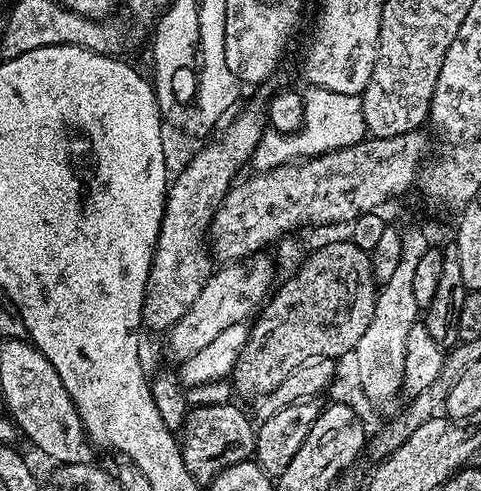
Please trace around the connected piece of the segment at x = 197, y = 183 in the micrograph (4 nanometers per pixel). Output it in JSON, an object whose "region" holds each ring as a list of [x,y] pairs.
{"region":[[[262,107],[259,108],[247,108],[227,129],[223,132],[223,137],[220,140],[212,139],[210,142],[212,144],[207,144],[191,161],[188,162],[187,168],[183,168],[179,172],[179,177],[172,179],[170,181],[169,187],[167,189],[167,204],[163,208],[163,221],[161,222],[161,230],[159,231],[159,241],[155,247],[155,257],[151,263],[151,269],[149,270],[149,278],[147,279],[147,293],[143,299],[143,328],[146,331],[160,332],[160,334],[166,333],[172,326],[177,323],[181,318],[185,318],[185,314],[189,314],[189,310],[193,306],[193,302],[197,302],[197,298],[201,295],[201,290],[205,290],[205,282],[209,282],[213,271],[213,257],[209,251],[209,233],[211,230],[211,219],[215,217],[215,211],[221,206],[221,202],[225,198],[225,194],[230,190],[231,187],[236,183],[237,177],[240,175],[239,167],[242,164],[246,165],[253,153],[255,153],[255,147],[257,142],[261,142],[265,131],[265,112]]]}

